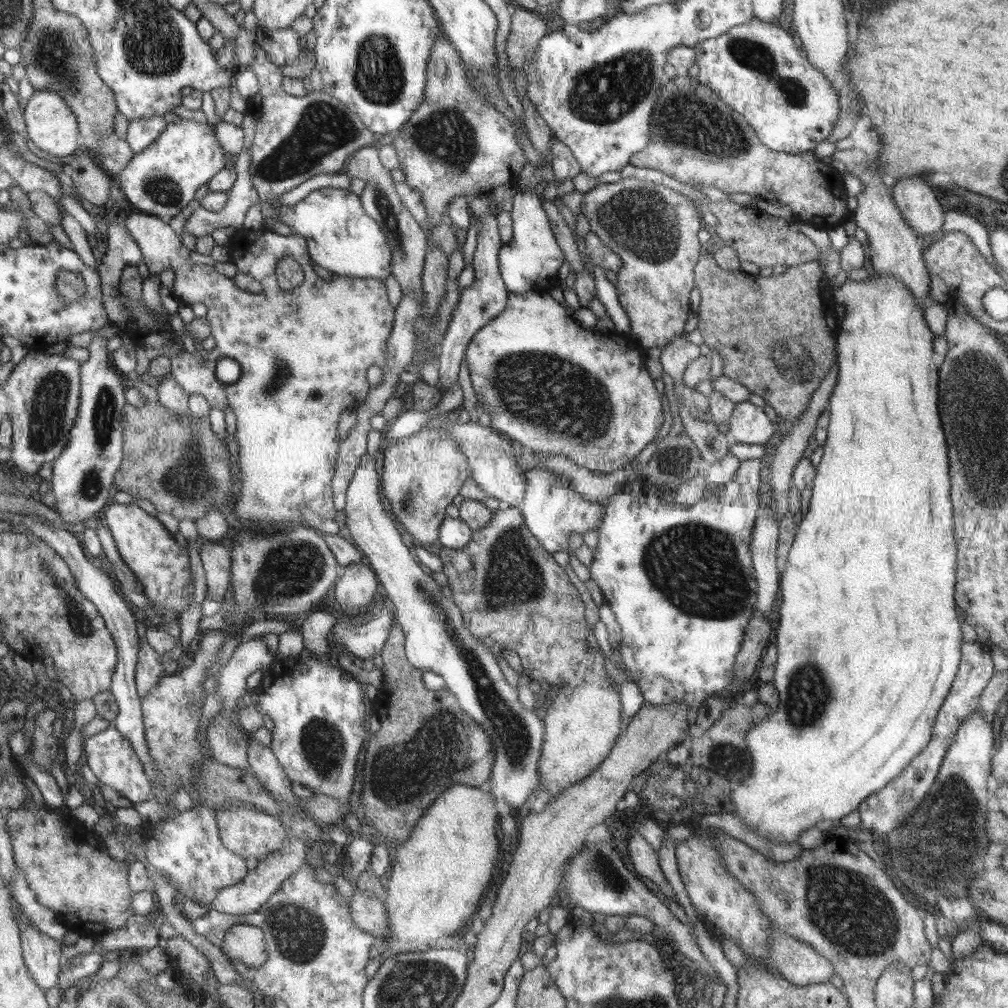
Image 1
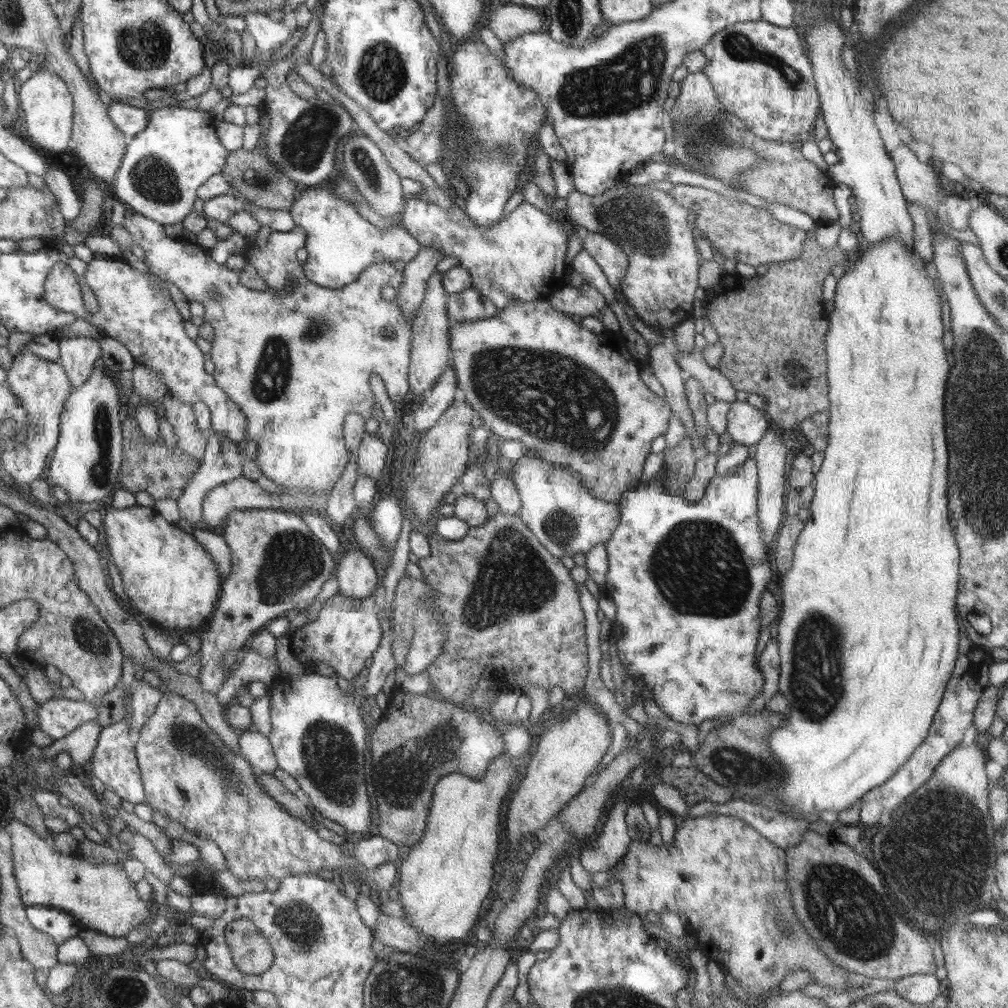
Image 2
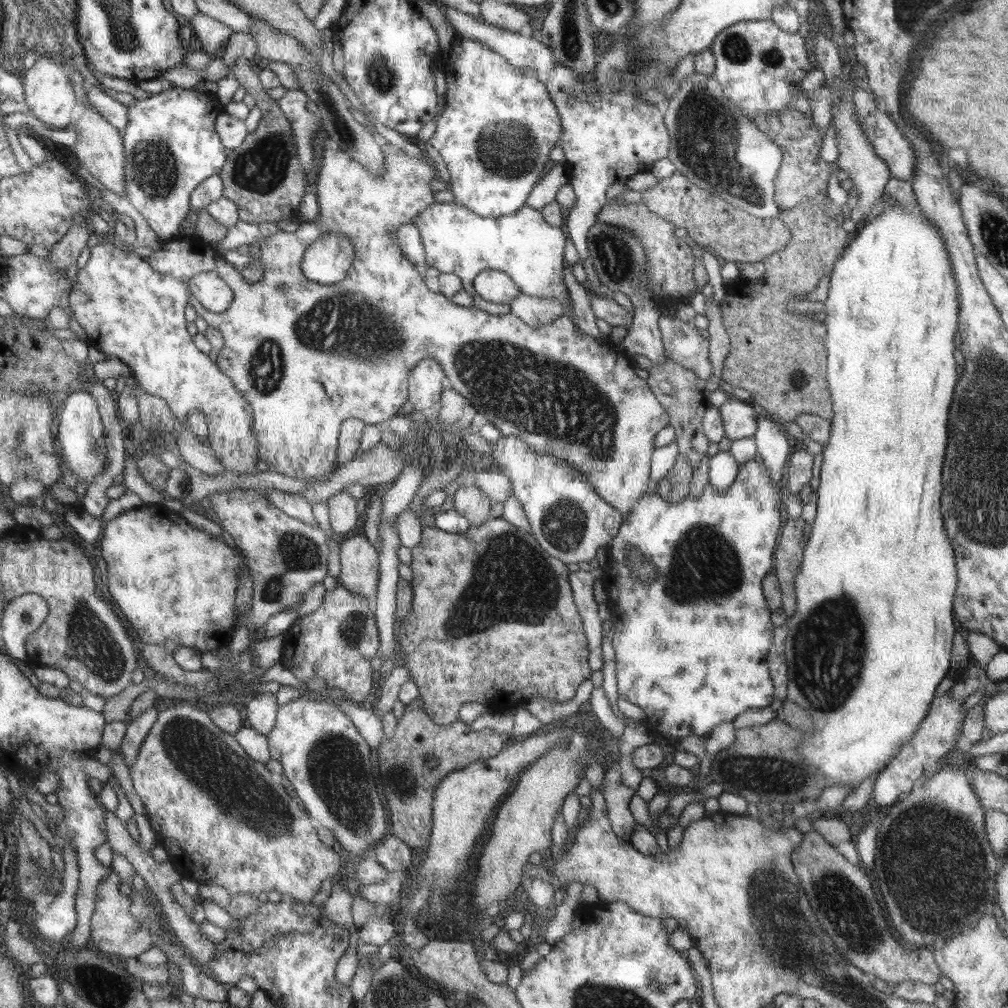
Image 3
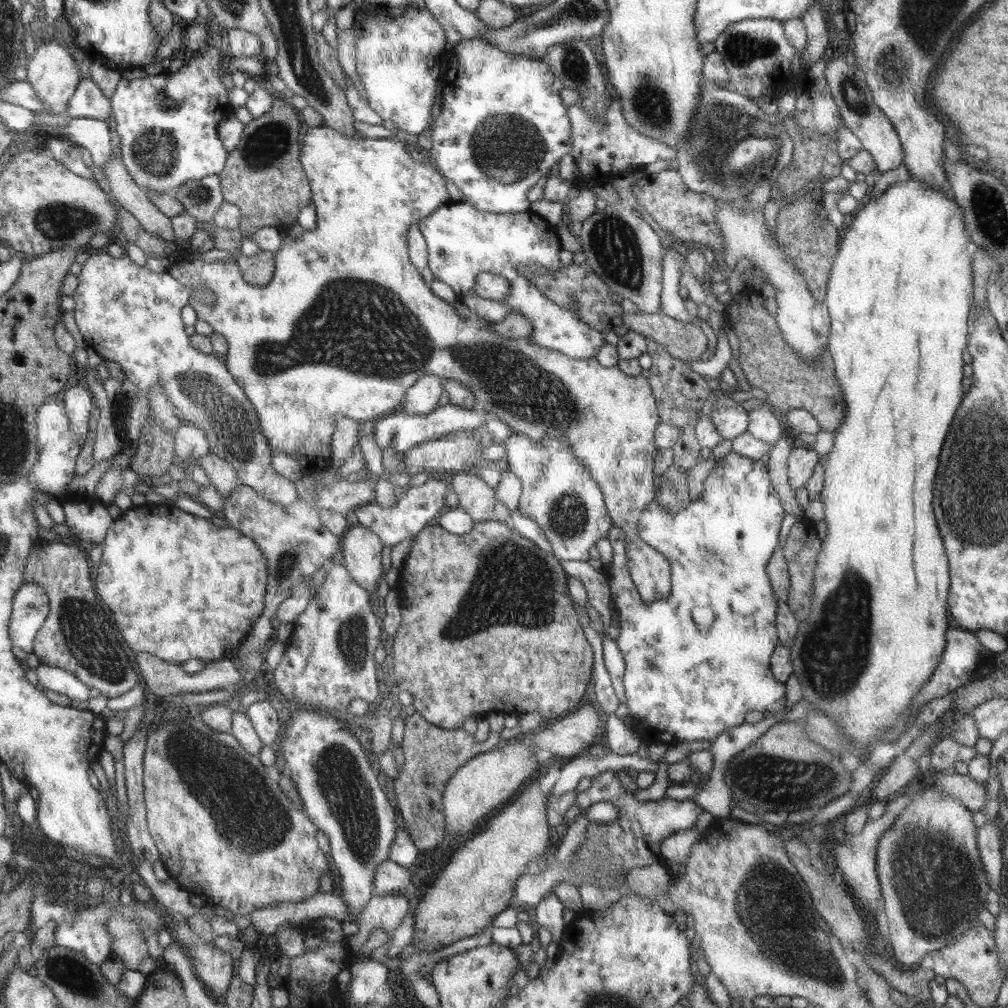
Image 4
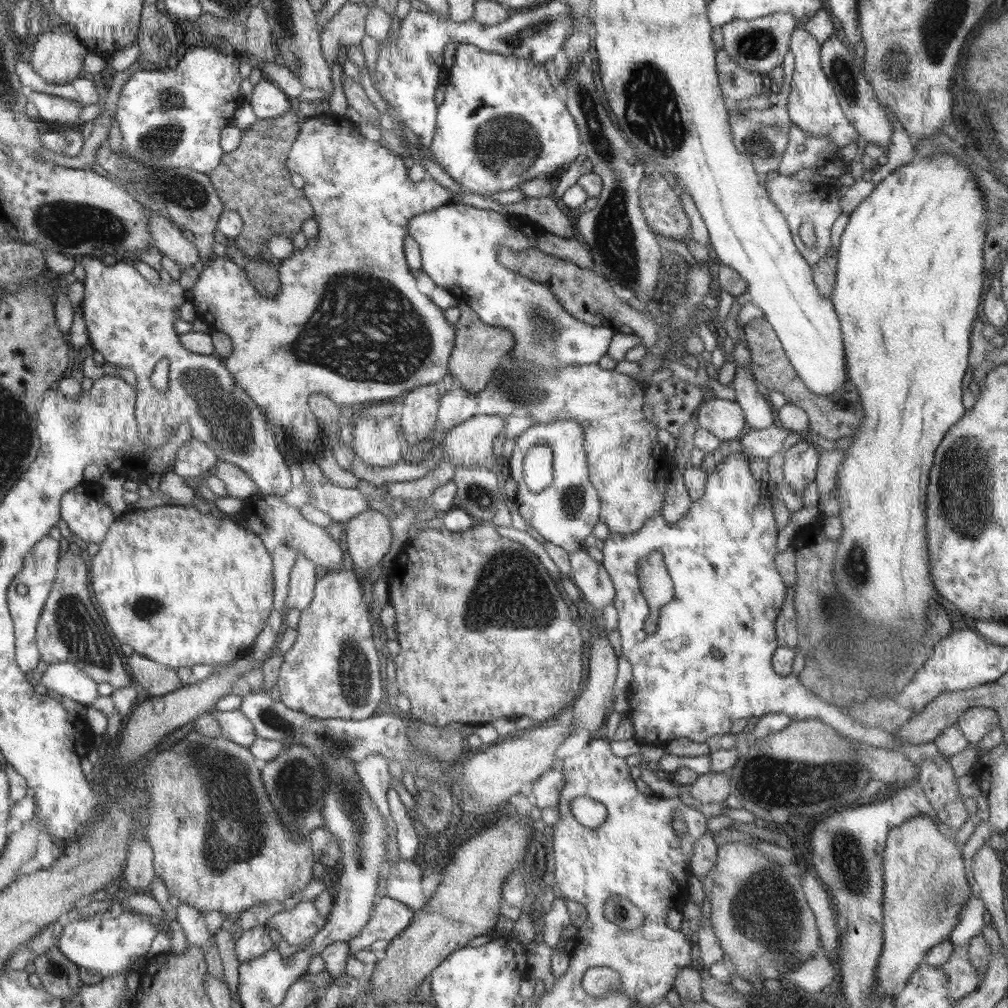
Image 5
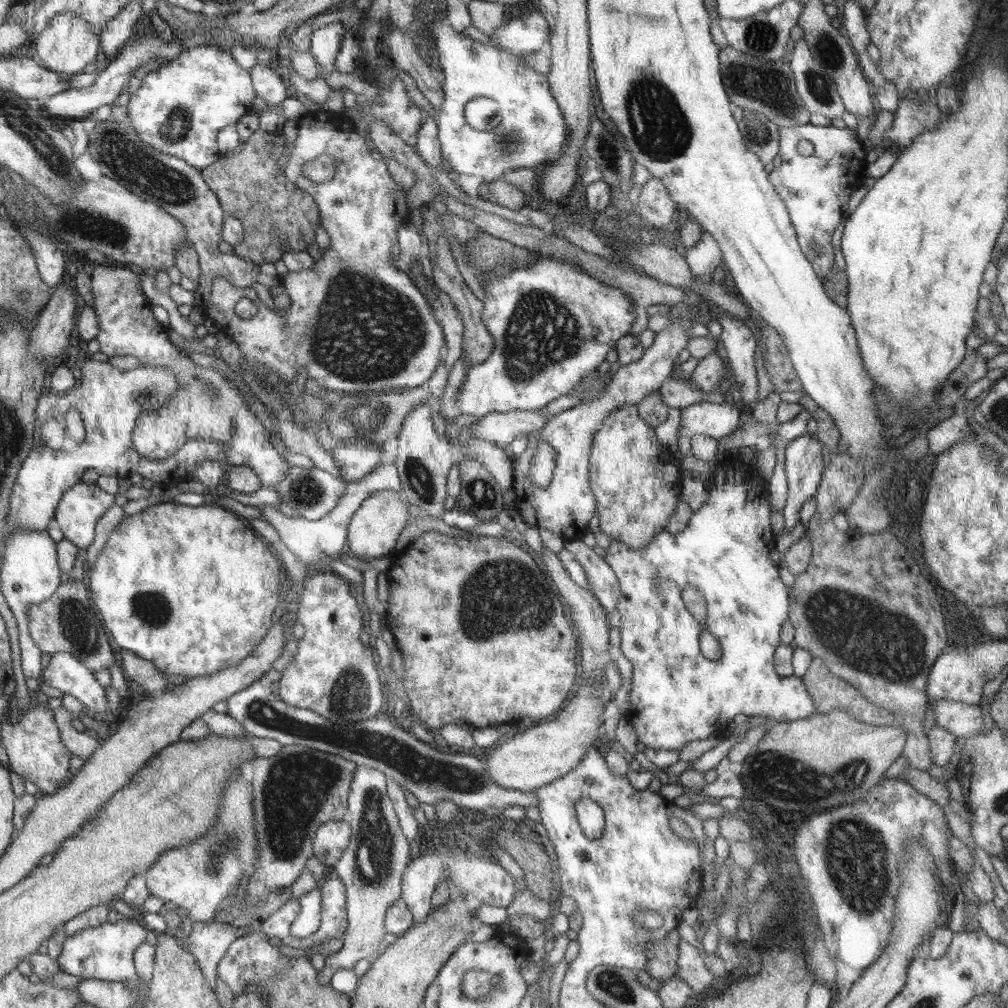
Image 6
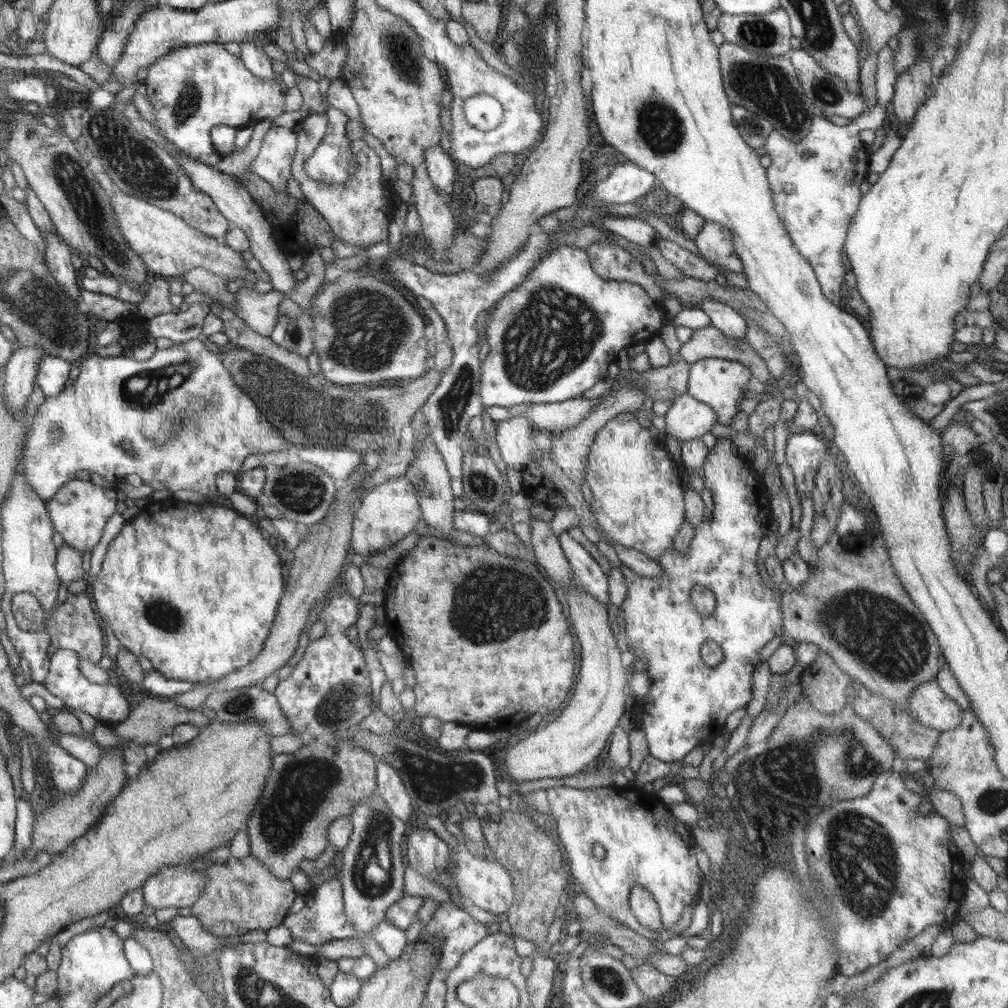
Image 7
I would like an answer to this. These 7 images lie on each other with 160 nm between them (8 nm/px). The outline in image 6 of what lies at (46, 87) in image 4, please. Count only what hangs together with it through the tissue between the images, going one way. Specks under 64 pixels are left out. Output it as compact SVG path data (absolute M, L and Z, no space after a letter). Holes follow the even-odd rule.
M66 11L66 14L58 14L56 18L52 18L43 32L32 37L27 50L47 70L54 73L66 72L69 75L77 75L90 62L94 63L100 46L98 46L98 34L92 32L91 24L80 16Z

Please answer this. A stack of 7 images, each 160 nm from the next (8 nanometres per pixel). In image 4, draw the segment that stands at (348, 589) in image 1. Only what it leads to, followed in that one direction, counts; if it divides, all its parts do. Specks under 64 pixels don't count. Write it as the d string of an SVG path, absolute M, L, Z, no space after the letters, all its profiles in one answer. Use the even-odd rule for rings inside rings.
M362 525L348 529L343 535L344 556L341 565L346 567L352 578L359 582L367 591L372 591L373 596L382 576L382 550L383 540Z

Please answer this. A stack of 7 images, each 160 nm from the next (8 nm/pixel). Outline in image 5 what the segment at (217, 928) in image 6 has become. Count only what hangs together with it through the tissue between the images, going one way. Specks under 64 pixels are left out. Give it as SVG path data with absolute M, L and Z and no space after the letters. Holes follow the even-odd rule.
M180 904L177 911L178 917L176 920L180 922L185 932L188 946L205 949L215 943L213 932L208 930L206 921L200 911L192 908L189 904Z

